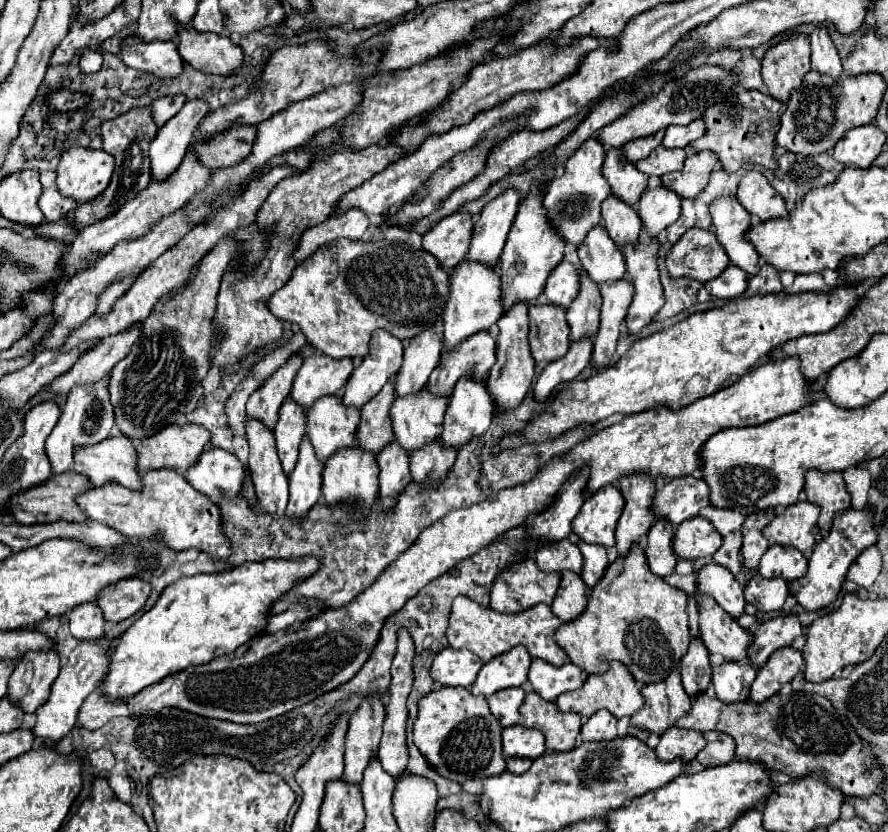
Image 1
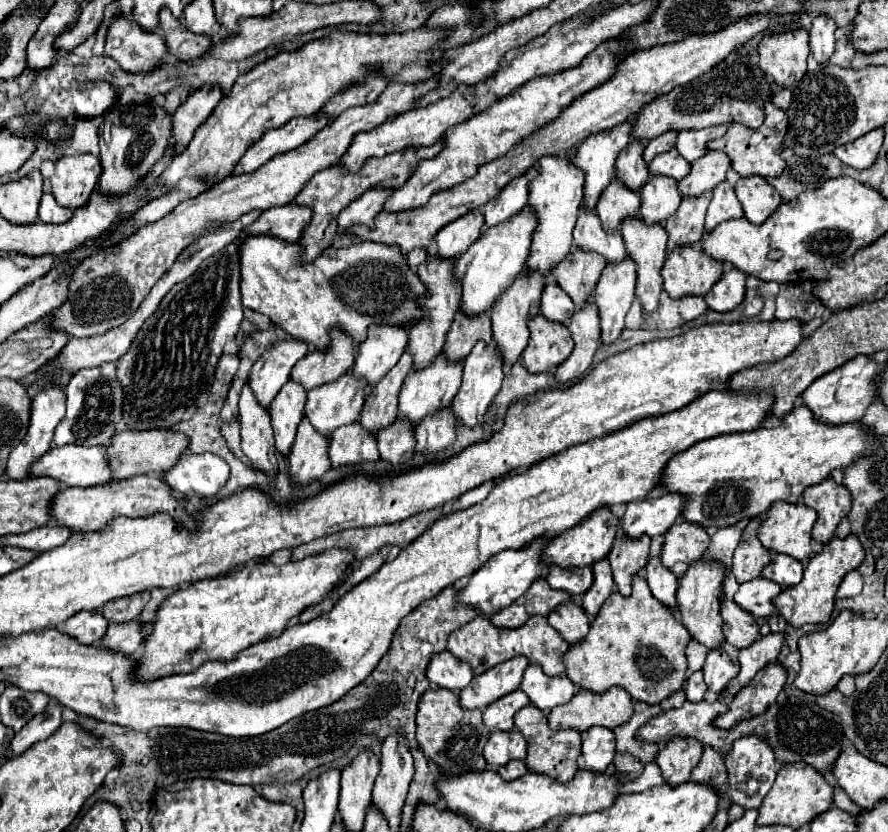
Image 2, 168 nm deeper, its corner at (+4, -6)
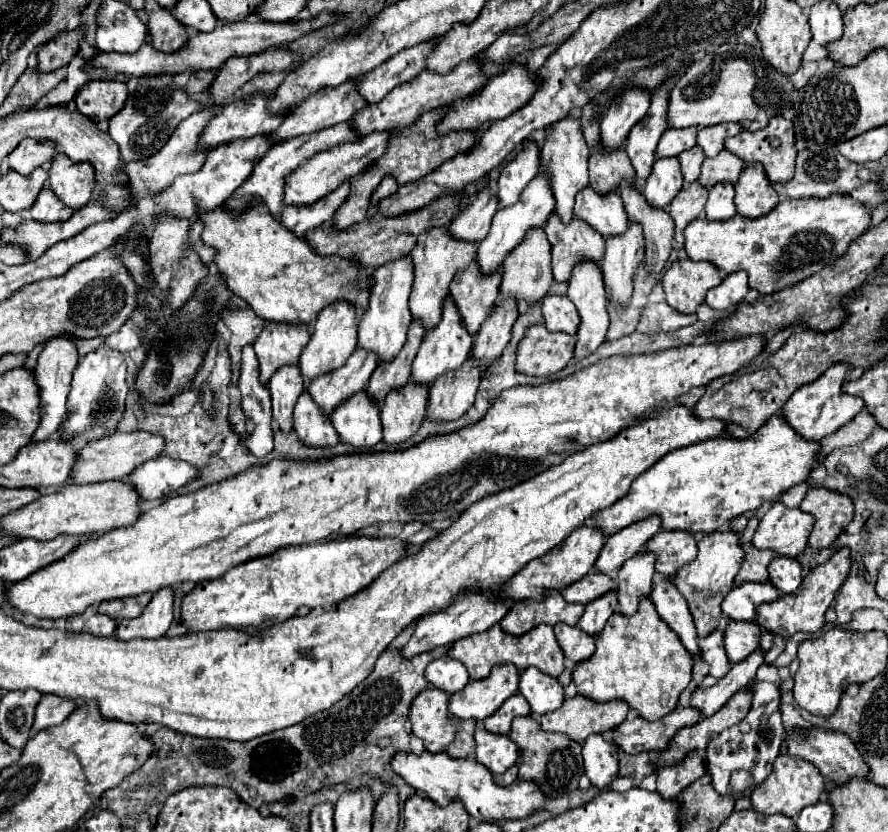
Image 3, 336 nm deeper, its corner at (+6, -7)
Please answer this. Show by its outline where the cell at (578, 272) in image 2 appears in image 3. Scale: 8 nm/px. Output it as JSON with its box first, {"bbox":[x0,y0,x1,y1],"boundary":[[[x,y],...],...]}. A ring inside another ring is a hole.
{"bbox":[545,211,603,283],"boundary":[[[553,211],[545,223],[545,233],[553,253],[553,277],[559,283],[569,281],[573,265],[579,259],[595,259],[597,263],[603,259],[603,237],[597,231],[591,231],[591,227],[587,227],[581,219],[563,223]]]}

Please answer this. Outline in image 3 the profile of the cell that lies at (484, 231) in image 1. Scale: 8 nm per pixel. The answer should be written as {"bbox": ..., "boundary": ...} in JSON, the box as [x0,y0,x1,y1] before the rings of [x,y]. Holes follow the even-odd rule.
{"bbox":[499,139,539,207],"boundary":[[[533,139],[523,141],[523,147],[515,151],[503,165],[499,175],[499,201],[503,207],[519,201],[521,191],[539,173],[539,145]]]}

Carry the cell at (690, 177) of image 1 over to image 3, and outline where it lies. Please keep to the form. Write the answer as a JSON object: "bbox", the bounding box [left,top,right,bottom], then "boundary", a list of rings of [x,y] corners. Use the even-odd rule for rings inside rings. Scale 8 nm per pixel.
{"bbox":[699,151,745,187],"boundary":[[[721,151],[717,157],[705,159],[699,183],[705,187],[713,187],[719,181],[737,183],[743,169],[745,169],[745,163],[737,155],[733,155],[731,151]]]}

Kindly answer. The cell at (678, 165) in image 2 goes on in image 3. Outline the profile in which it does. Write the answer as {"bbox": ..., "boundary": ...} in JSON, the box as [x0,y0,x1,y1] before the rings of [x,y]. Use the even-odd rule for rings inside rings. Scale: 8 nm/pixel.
{"bbox":[679,147,705,183],"boundary":[[[693,147],[691,151],[683,151],[683,155],[679,155],[679,161],[681,161],[685,181],[687,183],[697,181],[701,175],[701,163],[705,161],[703,151],[699,151],[699,147]]]}

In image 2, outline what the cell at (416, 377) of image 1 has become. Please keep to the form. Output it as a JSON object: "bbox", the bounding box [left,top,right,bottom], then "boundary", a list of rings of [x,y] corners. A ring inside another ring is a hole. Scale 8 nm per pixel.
{"bbox":[407,256,461,370],"boundary":[[[429,256],[425,266],[419,266],[417,274],[423,280],[423,284],[427,286],[425,296],[421,298],[421,308],[425,312],[423,320],[419,324],[413,324],[409,328],[409,344],[407,344],[407,352],[413,356],[413,370],[425,370],[427,366],[431,366],[433,358],[437,354],[441,354],[447,332],[451,330],[455,312],[459,308],[459,298],[461,298],[461,286],[457,286],[457,282],[453,282],[453,272],[451,272],[451,262],[449,260],[441,260],[437,256]]]}

